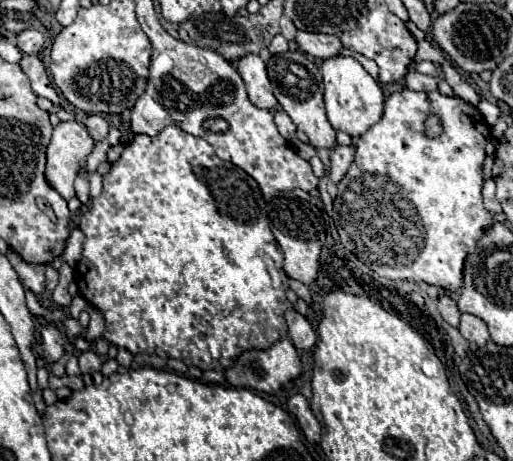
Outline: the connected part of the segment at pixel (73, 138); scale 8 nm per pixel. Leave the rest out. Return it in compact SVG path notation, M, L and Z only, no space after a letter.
M61 122L53 128L53 136L47 146L45 176L65 200L75 194L73 180L77 178L77 168L85 164L93 144L95 142L87 128L79 122Z

